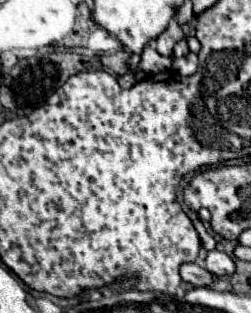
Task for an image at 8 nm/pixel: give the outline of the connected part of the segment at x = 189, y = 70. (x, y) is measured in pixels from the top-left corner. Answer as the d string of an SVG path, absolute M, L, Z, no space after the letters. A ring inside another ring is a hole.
M194 52L174 60L174 70L180 72L182 76L192 76L196 72L196 68L198 68L198 56Z

